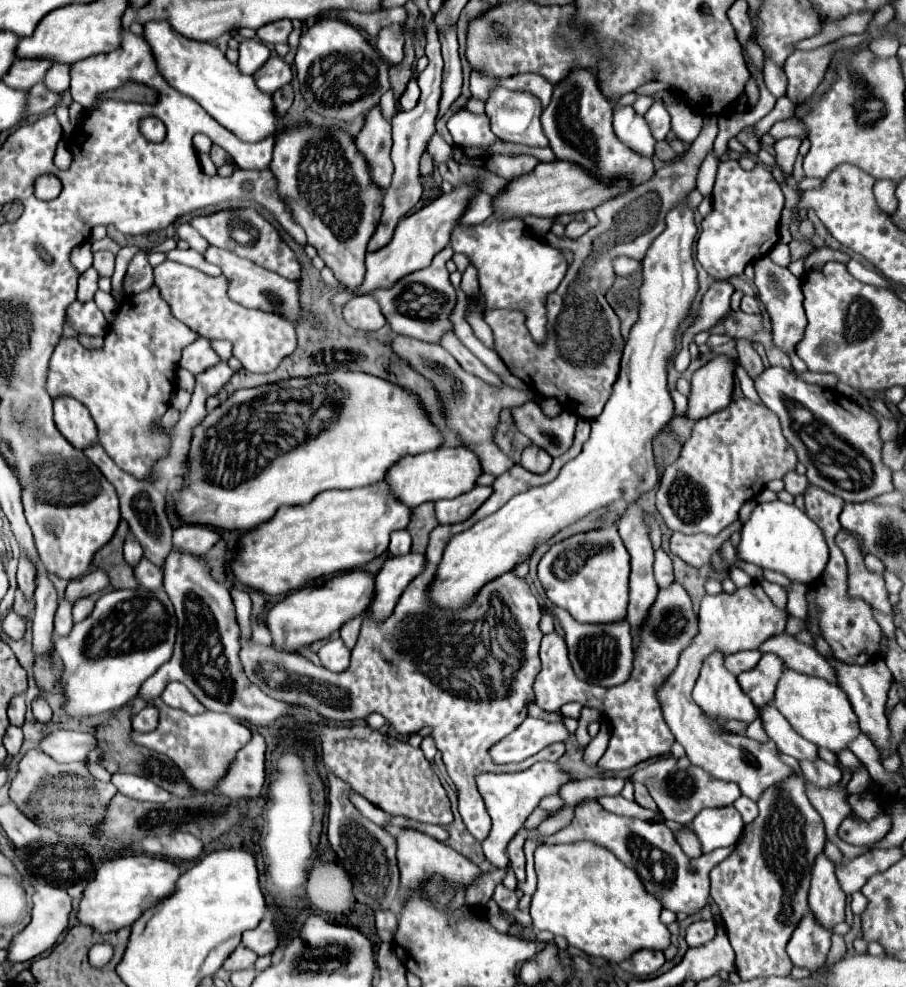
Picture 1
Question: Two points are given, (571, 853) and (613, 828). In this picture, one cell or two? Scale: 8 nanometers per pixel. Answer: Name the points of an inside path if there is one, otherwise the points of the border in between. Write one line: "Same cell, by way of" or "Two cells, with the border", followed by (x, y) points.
Two cells, with the border (542, 844), (555, 845), (572, 844), (582, 841), (592, 842), (610, 850), (625, 866), (635, 870), (639, 877)

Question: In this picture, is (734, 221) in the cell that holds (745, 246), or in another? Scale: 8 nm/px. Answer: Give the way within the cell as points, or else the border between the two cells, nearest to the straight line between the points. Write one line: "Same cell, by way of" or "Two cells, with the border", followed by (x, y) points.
Same cell, by way of (750, 239), (744, 231)

